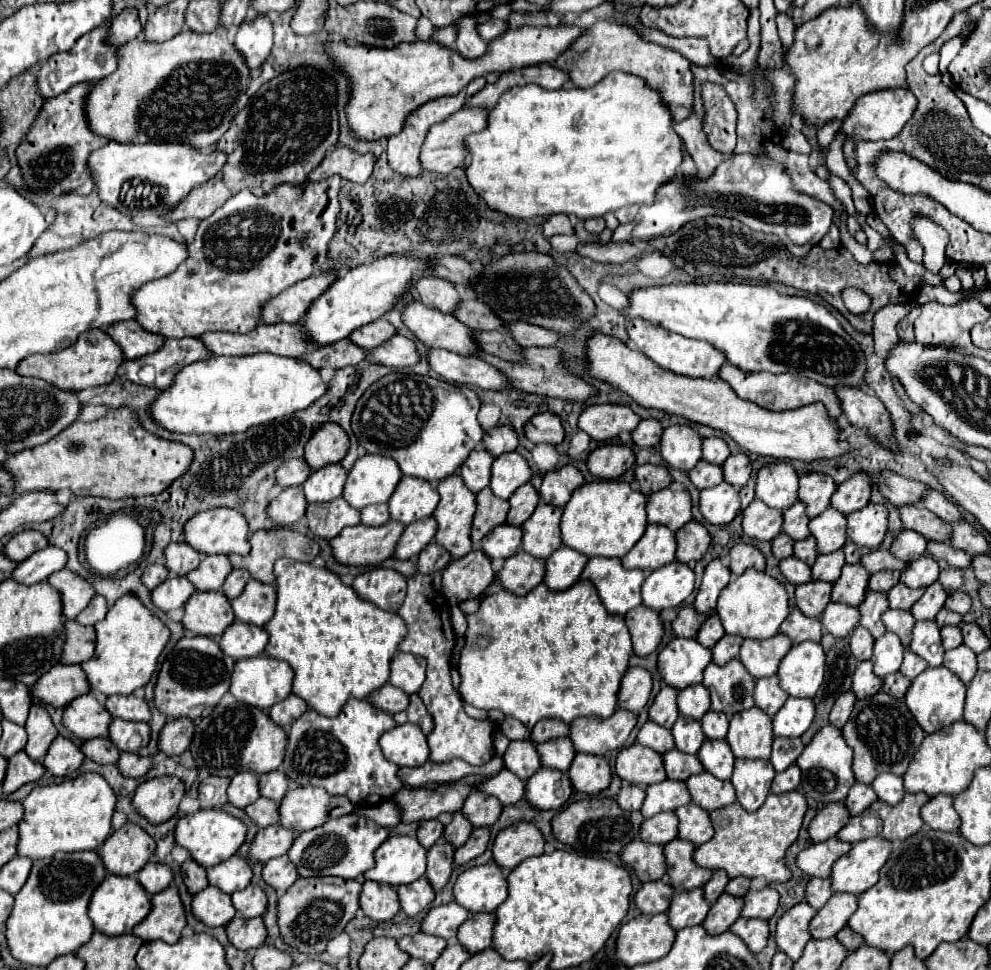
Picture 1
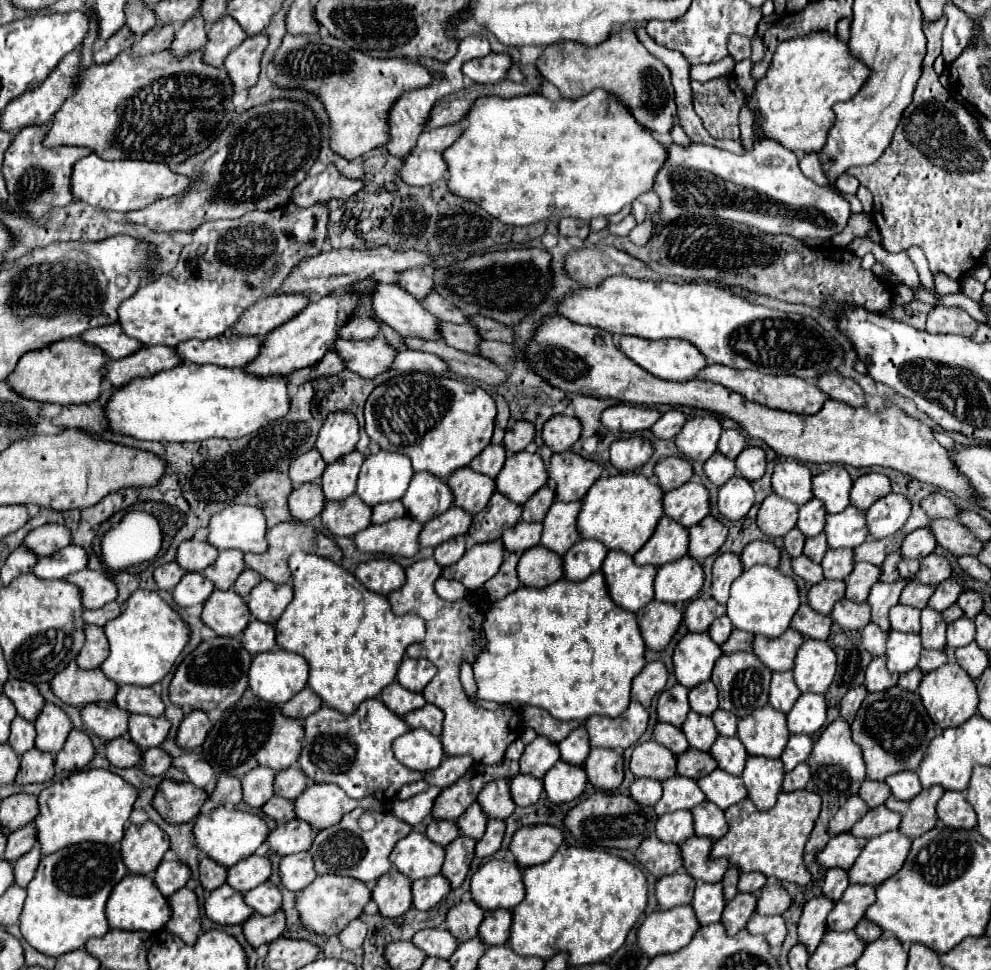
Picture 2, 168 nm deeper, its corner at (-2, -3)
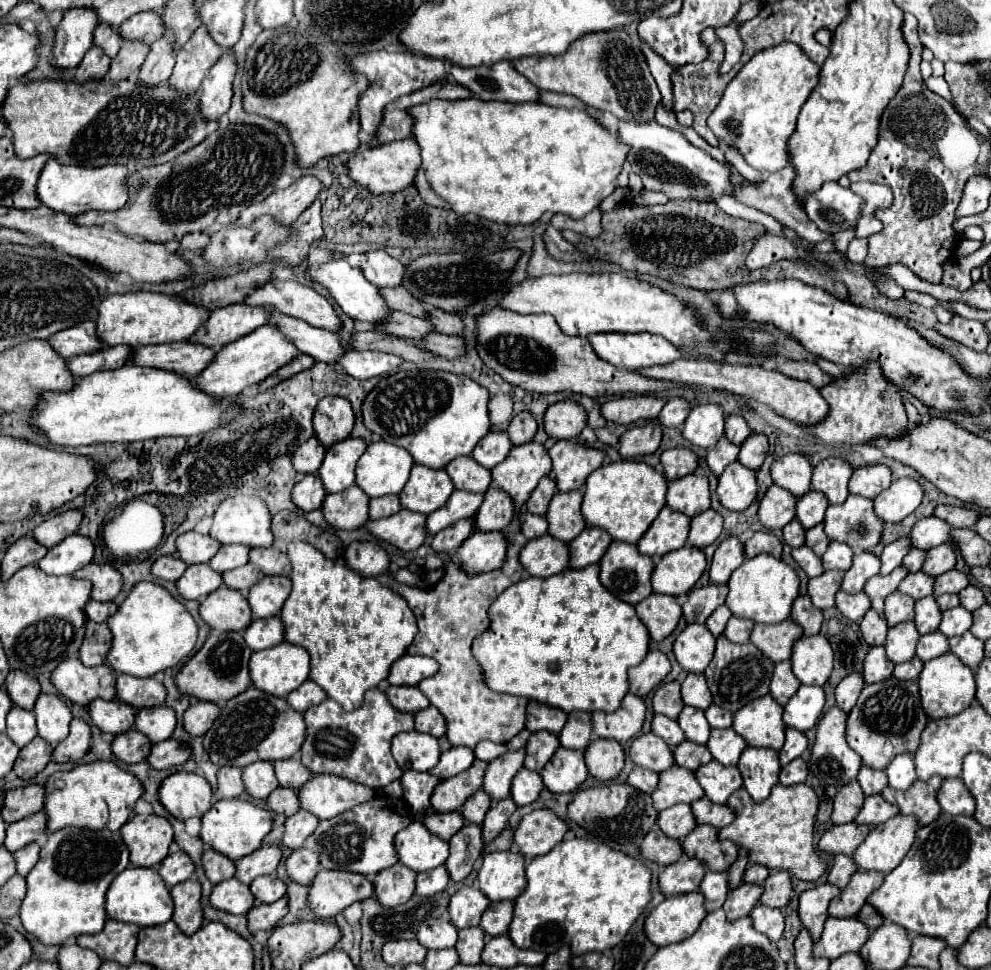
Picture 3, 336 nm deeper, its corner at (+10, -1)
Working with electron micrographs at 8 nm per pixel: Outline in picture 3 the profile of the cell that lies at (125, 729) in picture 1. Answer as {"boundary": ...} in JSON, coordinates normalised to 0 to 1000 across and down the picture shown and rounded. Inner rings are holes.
{"boundary":[[[168,727],[137,733],[135,752],[149,758],[151,766],[161,766],[161,764],[170,762],[176,754],[176,747],[178,747],[176,733]]]}

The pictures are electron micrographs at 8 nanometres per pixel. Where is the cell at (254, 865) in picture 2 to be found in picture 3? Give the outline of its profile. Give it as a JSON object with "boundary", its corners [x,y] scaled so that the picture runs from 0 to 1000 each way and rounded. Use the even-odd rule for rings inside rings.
{"boundary":[[[264,871],[254,881],[248,881],[246,886],[238,888],[238,906],[244,906],[244,910],[252,912],[258,904],[276,900],[283,890],[285,877],[276,871]]]}

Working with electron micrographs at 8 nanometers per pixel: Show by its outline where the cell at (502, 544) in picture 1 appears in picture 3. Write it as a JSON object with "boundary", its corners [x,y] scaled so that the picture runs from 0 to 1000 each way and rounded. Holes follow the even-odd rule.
{"boundary":[[[527,529],[525,531],[525,545],[527,545],[527,552],[531,556],[541,556],[541,554],[547,554],[553,545],[553,539],[549,533],[545,531],[537,531],[537,529]]]}

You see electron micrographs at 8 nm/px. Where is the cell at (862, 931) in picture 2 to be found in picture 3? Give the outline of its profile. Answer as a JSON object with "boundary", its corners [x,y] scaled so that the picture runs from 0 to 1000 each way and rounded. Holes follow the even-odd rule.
{"boundary":[[[872,933],[872,935],[868,937],[866,947],[868,947],[872,954],[876,954],[876,956],[878,956],[878,960],[882,960],[884,956],[888,956],[888,954],[890,954],[890,945],[882,939],[882,935],[876,935],[876,933]]]}

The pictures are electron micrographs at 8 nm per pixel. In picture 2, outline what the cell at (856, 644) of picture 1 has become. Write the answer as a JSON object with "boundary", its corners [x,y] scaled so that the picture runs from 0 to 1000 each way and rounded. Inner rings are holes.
{"boundary":[[[878,642],[876,646],[870,648],[870,663],[882,677],[888,677],[894,673],[894,659],[896,659],[896,653],[890,651],[884,642]]]}

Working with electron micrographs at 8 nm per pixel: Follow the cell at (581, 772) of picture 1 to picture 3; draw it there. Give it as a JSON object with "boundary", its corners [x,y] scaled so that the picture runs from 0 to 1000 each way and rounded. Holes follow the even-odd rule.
{"boundary":[[[599,762],[589,774],[593,797],[605,805],[620,803],[630,791],[630,772],[616,762]]]}

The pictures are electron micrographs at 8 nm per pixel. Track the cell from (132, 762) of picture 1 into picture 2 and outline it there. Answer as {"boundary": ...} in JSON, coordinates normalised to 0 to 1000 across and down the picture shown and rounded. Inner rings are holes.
{"boundary":[[[155,770],[155,772],[145,774],[141,791],[149,799],[165,799],[172,789],[174,789],[174,780],[163,770]]]}

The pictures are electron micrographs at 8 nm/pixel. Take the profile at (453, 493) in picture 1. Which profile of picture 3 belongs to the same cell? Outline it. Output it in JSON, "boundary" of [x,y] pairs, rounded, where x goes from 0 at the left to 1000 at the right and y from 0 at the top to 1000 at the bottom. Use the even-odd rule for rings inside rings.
{"boundary":[[[476,471],[456,473],[456,477],[452,477],[452,481],[448,481],[448,486],[454,490],[458,502],[466,504],[466,506],[488,508],[496,498],[494,486],[488,484],[486,479],[478,477]]]}

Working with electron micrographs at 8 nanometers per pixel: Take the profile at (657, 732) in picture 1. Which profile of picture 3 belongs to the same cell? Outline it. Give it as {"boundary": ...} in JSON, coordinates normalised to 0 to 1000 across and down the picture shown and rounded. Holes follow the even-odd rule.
{"boundary":[[[660,737],[658,756],[668,760],[676,770],[682,770],[682,768],[686,768],[690,764],[690,756],[686,754],[684,745],[674,741],[674,739],[670,739],[670,737]]]}

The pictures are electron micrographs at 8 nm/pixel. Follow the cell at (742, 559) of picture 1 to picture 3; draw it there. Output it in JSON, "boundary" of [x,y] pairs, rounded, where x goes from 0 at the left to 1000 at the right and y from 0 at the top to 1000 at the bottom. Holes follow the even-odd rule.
{"boundary":[[[765,547],[765,549],[761,549],[761,552],[751,560],[751,572],[753,572],[753,576],[757,576],[757,574],[767,572],[767,570],[775,570],[775,572],[787,576],[787,570],[789,570],[789,560],[787,560],[787,556],[785,556],[781,549],[775,549],[775,547]]]}

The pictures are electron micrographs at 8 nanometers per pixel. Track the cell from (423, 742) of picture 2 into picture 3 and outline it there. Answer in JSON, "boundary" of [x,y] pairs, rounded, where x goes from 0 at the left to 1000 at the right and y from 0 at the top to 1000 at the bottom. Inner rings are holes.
{"boundary":[[[404,756],[396,762],[396,778],[406,793],[432,795],[444,782],[442,762],[432,756]]]}

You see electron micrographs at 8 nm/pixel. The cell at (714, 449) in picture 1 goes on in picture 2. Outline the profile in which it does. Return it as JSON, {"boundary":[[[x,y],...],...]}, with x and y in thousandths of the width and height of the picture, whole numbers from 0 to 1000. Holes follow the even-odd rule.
{"boundary":[[[735,442],[735,444],[731,444],[729,451],[727,451],[725,465],[731,467],[733,471],[743,473],[751,461],[753,461],[753,451],[751,451],[747,444],[743,444],[743,442]]]}

